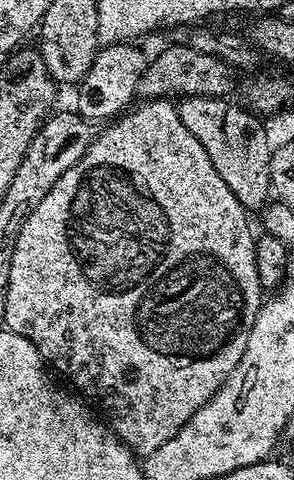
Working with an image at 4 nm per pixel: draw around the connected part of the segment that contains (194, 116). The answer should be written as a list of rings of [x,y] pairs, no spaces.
[[[189,95],[178,100],[177,106],[185,129],[201,141],[201,149],[209,153],[213,169],[221,173],[221,181],[233,189],[233,197],[241,201],[248,209],[262,208],[272,198],[271,157],[273,143],[267,140],[264,120],[252,113],[246,106],[238,107],[227,97],[209,97],[208,95]]]

